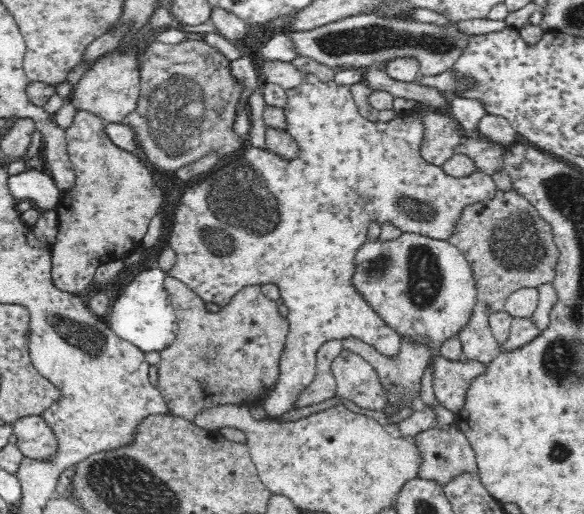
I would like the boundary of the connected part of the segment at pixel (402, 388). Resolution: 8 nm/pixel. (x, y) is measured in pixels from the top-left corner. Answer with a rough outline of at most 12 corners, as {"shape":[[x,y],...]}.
{"shape":[[356,337],[343,350],[368,360],[388,392],[386,415],[420,406],[431,349],[401,338],[387,357]]}

